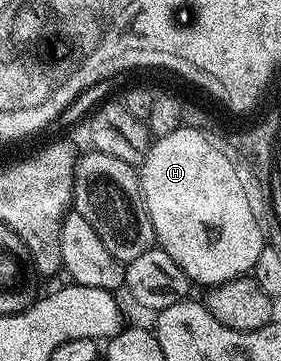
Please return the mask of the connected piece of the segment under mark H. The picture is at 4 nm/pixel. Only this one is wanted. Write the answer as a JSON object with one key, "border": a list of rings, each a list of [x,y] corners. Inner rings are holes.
{"border":[[[182,127],[170,135],[155,138],[143,165],[139,166],[138,176],[144,206],[156,232],[155,244],[182,267],[189,282],[211,287],[251,274],[265,243],[240,186],[241,174],[236,174],[231,159],[203,136],[199,129]]]}

